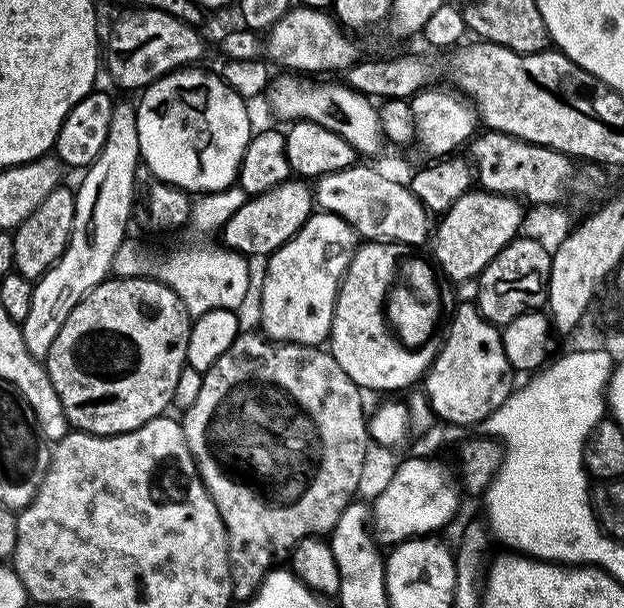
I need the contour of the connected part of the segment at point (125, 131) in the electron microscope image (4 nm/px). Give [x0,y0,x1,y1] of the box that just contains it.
[19,101,141,359]

